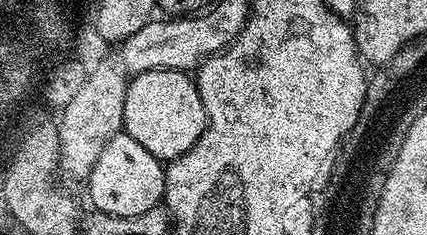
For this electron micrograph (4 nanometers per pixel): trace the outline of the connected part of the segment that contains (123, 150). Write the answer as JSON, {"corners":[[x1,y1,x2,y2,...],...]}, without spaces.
{"corners":[[118,133,115,137,111,137,111,141,107,141,107,145,103,145,103,153,99,153,99,161,95,161,95,169,91,169,89,178,87,180,89,186,89,199,93,202,91,205,93,211,103,211,108,215,115,215,117,217,135,217,139,213,147,213,147,209,158,206,165,197,165,167,162,160,155,158,151,153,147,153,147,149,143,149,143,145,139,145,139,141,135,141,135,137,124,133]]}

